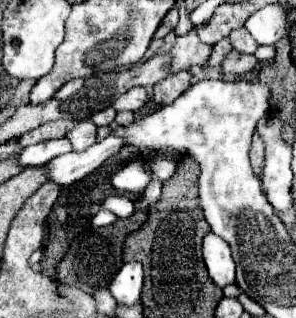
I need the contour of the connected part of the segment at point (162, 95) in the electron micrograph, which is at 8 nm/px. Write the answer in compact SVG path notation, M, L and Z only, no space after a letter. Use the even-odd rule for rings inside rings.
M180 71L180 73L156 83L154 85L154 101L158 105L170 105L174 99L178 99L192 85L190 79L192 79L190 71Z

